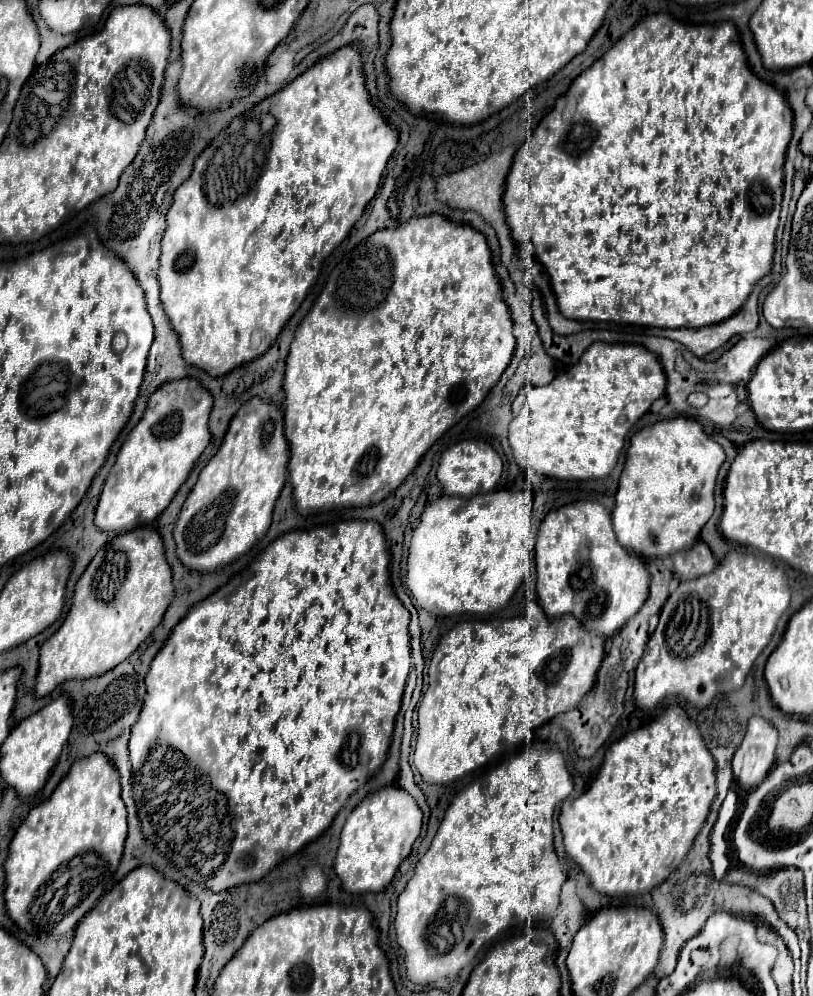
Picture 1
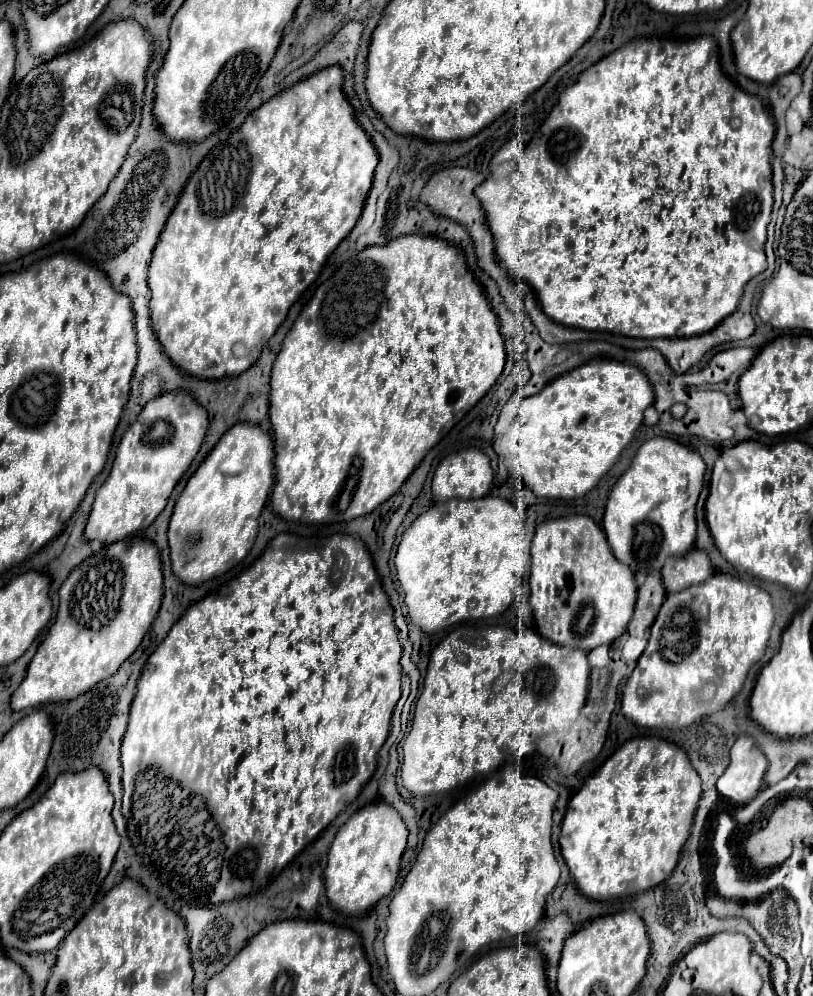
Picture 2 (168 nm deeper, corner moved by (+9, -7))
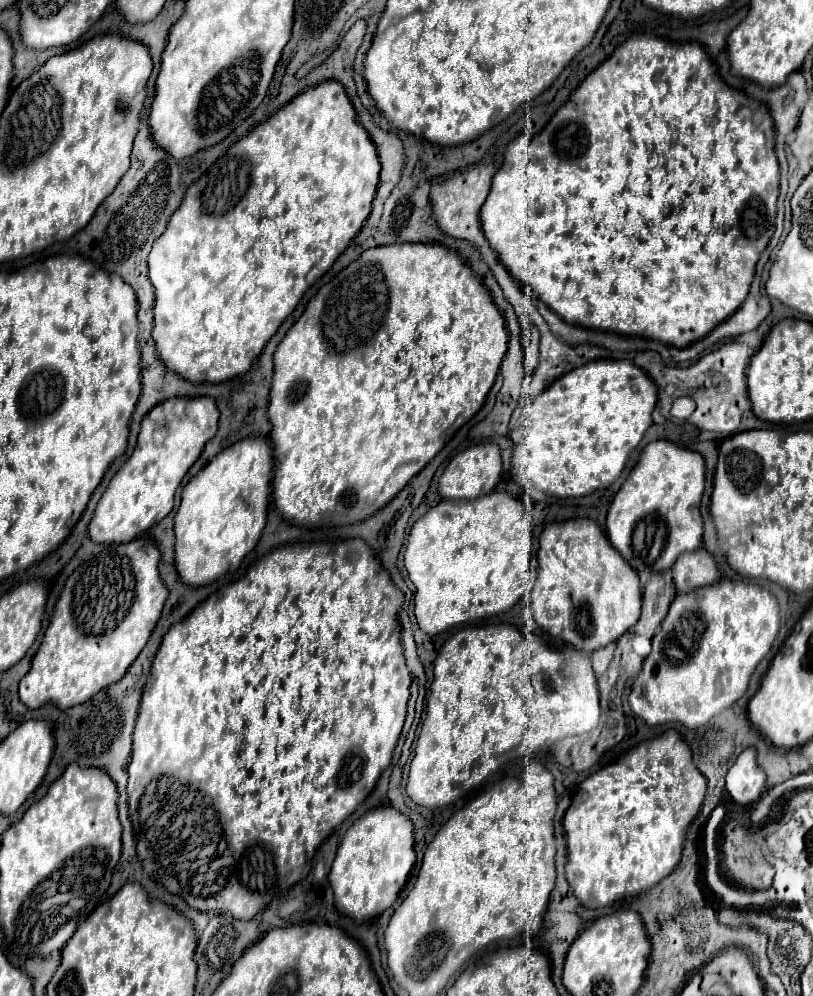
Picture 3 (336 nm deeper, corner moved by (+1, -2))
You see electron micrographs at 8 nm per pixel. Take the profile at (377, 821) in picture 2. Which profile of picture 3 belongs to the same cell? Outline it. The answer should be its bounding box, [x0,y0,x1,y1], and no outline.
[328,805,414,921]

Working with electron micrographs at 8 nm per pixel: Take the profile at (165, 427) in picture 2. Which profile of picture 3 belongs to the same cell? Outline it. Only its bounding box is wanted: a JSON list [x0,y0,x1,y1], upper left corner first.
[88,397,218,543]

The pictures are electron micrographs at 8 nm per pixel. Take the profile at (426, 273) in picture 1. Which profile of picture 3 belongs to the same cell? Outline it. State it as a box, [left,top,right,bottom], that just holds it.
[268,243,508,527]

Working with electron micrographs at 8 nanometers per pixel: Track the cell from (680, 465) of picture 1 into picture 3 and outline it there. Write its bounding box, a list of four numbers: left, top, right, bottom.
[606,441,706,571]

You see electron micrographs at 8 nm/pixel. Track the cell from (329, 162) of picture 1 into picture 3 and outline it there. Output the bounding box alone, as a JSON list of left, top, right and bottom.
[148,81,380,383]

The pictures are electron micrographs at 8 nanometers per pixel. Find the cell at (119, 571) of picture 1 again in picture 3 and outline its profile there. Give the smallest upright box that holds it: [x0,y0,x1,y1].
[20,537,168,709]

